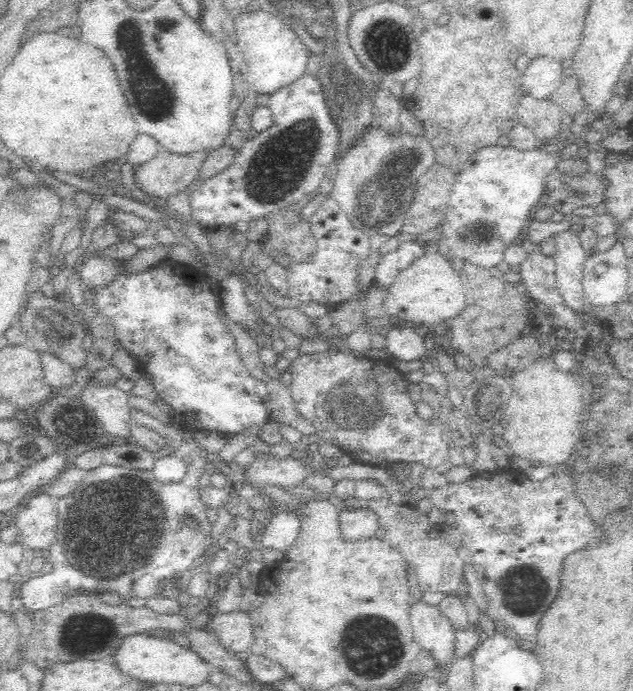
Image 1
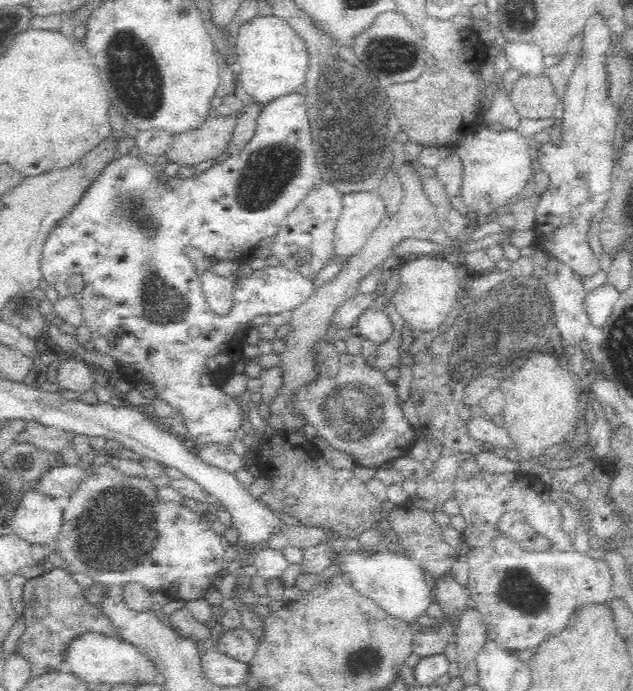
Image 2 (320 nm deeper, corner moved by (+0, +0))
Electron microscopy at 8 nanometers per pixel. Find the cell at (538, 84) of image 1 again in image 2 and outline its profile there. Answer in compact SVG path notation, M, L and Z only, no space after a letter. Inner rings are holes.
M508 44L506 46L508 62L514 70L520 70L530 76L542 76L546 72L544 54L538 46L530 44Z

